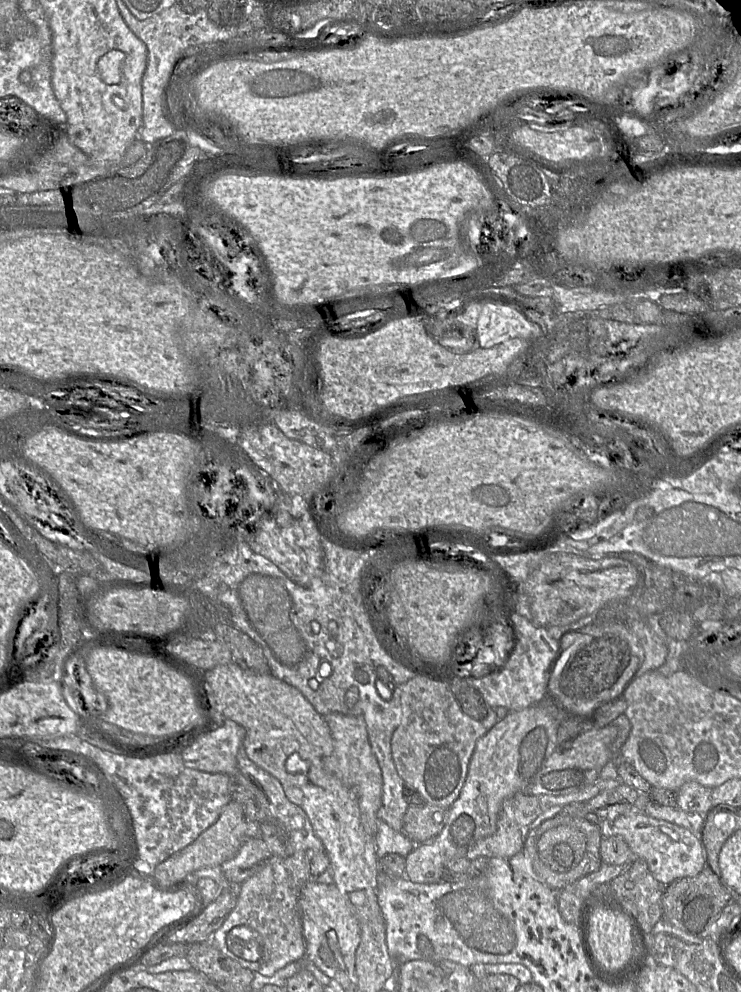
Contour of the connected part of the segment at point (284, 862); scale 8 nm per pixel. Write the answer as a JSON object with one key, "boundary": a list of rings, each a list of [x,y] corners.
{"boundary":[[[296,851],[288,857],[271,857],[259,870],[241,884],[229,882],[221,867],[206,867],[194,873],[194,878],[210,877],[221,885],[222,891],[229,887],[239,887],[235,908],[227,916],[211,939],[212,944],[224,955],[236,960],[243,967],[265,976],[272,976],[291,962],[305,958],[305,941],[302,932],[302,921],[298,898],[303,885],[311,879],[305,854]]]}

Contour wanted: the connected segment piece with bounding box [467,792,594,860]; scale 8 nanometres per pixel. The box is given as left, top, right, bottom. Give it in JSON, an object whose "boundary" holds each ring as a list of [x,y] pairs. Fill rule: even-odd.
{"boundary":[[[593,792],[563,796],[516,794],[504,803],[495,833],[473,846],[467,853],[467,859],[473,860],[478,857],[512,857],[523,850],[525,840],[532,829],[532,824],[544,811],[557,806],[564,807],[572,803],[587,802],[593,797]]]}

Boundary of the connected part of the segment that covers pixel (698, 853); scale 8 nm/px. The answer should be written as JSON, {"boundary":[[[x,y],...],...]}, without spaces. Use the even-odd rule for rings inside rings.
{"boundary":[[[629,813],[598,823],[602,837],[620,836],[635,857],[643,859],[653,877],[662,885],[698,875],[707,865],[704,846],[691,831],[671,822],[653,818],[646,813]]]}

